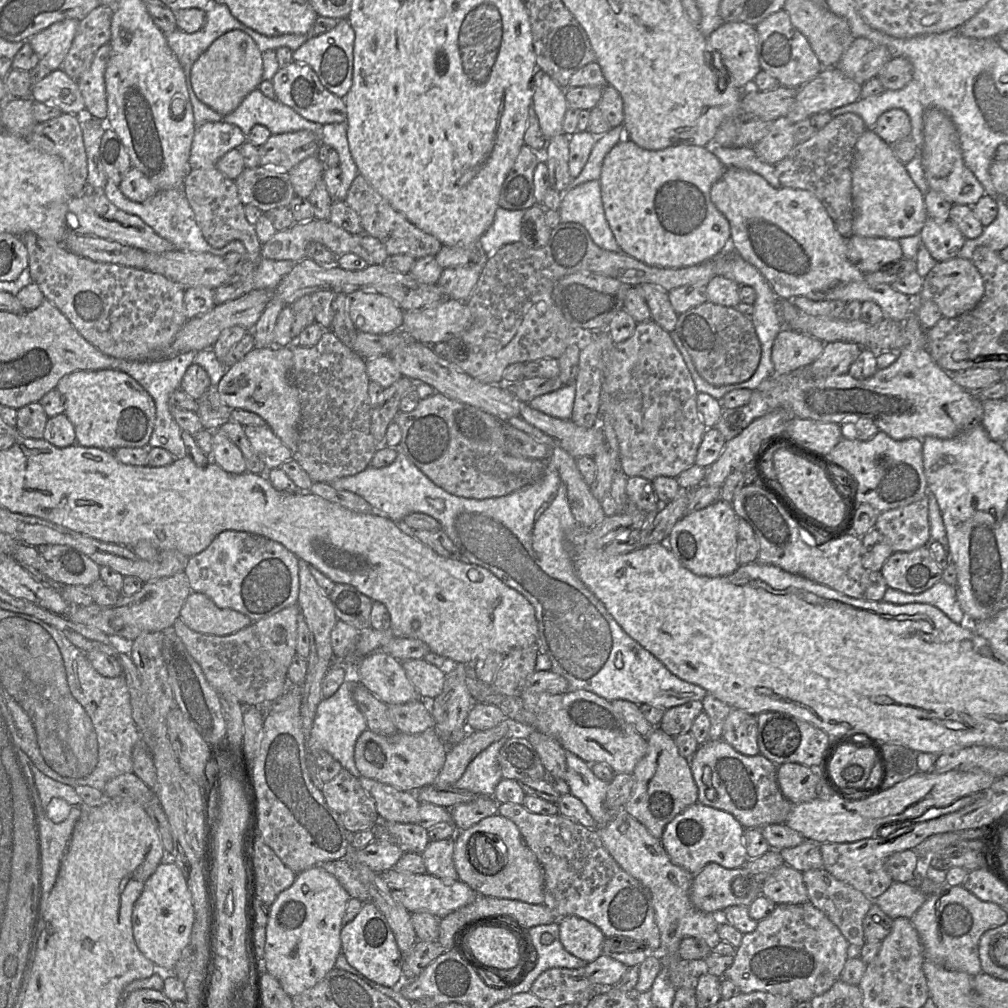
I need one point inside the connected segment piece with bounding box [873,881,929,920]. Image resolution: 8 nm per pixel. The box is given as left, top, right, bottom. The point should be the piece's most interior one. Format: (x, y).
(900, 900)

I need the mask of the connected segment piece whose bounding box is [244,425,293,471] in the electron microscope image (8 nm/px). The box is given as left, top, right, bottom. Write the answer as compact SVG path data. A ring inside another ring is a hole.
M268 425L244 426L244 432L267 471L278 468L284 462L292 459L291 450L283 444Z

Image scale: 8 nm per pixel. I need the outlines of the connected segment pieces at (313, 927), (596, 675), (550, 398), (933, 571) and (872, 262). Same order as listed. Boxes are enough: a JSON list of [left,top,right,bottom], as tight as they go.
[[265,866,350,997],[329,449,707,709],[528,383,575,420],[880,545,943,594],[847,234,903,274]]

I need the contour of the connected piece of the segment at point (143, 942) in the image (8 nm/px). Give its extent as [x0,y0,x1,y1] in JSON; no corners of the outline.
[132,863,193,979]

